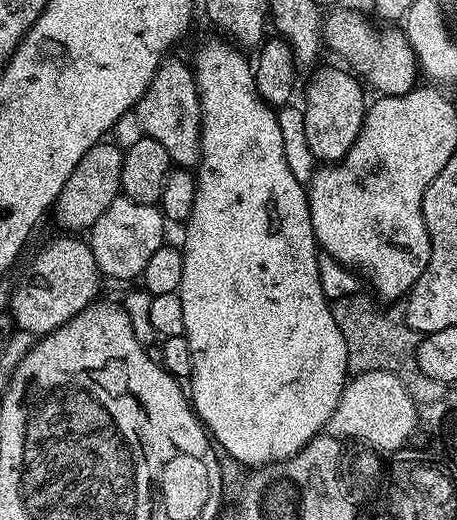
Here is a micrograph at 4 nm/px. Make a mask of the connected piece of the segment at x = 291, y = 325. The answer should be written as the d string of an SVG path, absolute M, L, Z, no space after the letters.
M215 37L219 39L211 39L199 52L195 55L195 63L193 62L193 70L195 72L195 84L199 90L199 118L201 120L201 130L199 133L199 150L201 158L197 164L197 170L194 172L195 184L197 185L197 197L193 197L193 213L187 218L183 235L183 243L181 242L181 250L183 253L183 268L181 269L181 285L179 286L179 296L181 297L181 310L185 312L185 329L184 334L189 341L189 349L193 353L193 373L189 380L190 395L192 407L199 417L199 422L207 429L208 435L218 446L227 451L228 456L235 457L234 462L242 465L247 469L263 467L266 463L280 463L289 457L293 457L297 452L307 444L310 439L315 438L326 428L329 417L333 417L333 409L337 409L337 401L341 401L341 393L347 387L349 372L347 370L347 354L345 353L345 337L341 337L341 329L337 329L337 321L333 321L333 313L331 312L331 303L325 297L325 293L321 289L321 277L319 276L319 260L320 252L317 250L315 242L315 234L313 233L313 221L311 220L311 210L309 209L309 201L307 200L307 187L297 181L297 177L293 177L293 172L289 169L289 161L285 161L285 145L281 141L281 125L276 108L270 107L266 101L257 93L257 85L255 84L255 73L253 63L250 58L246 59L244 52L240 50L236 44L228 41L223 37Z

